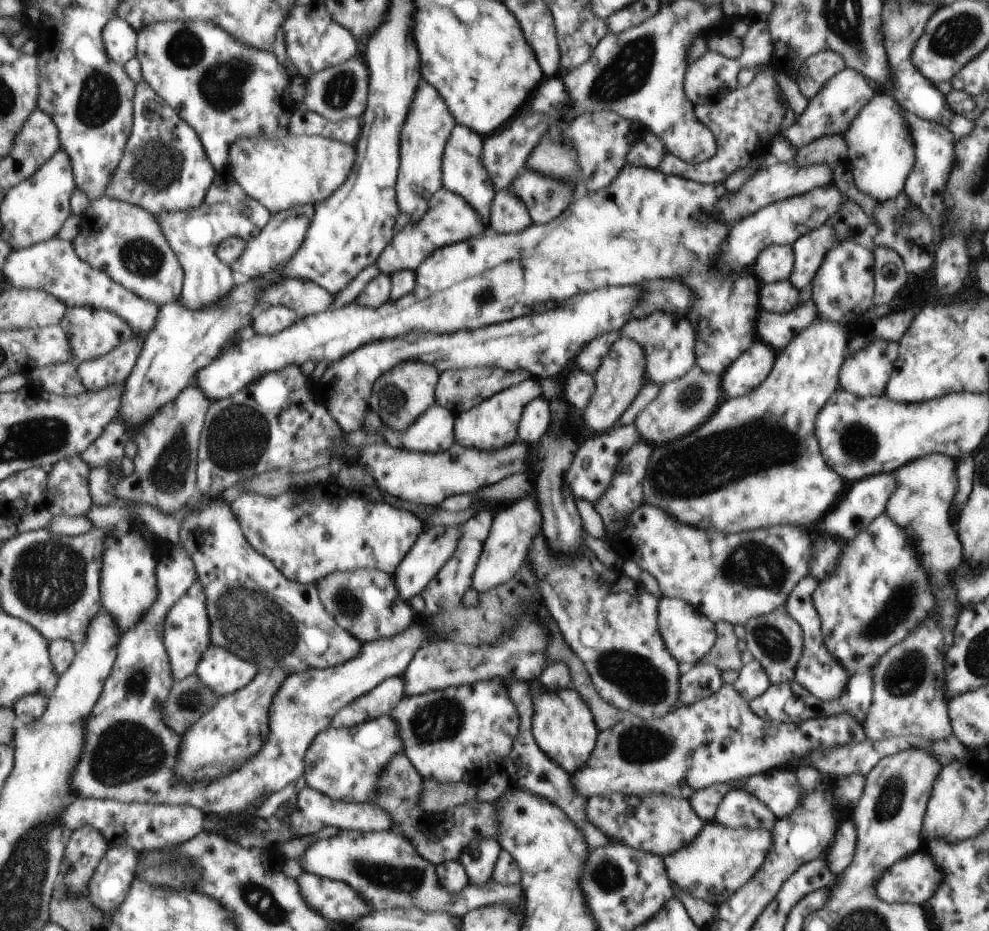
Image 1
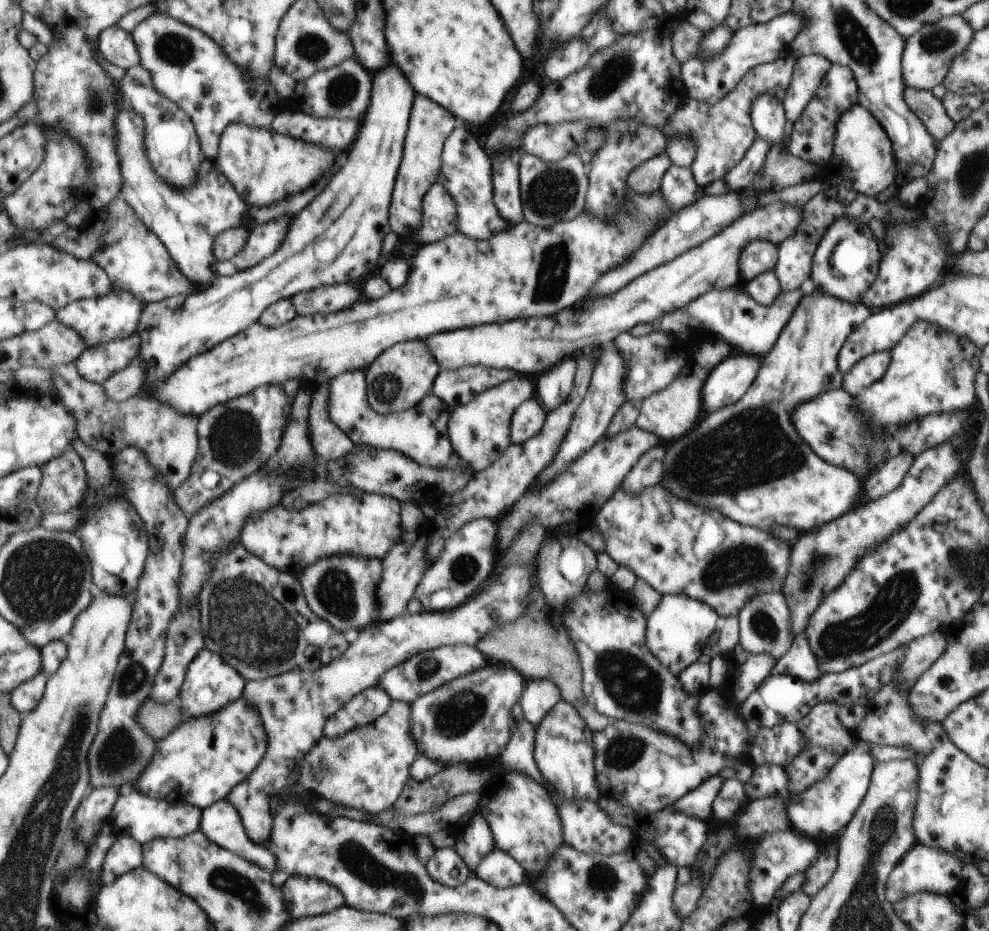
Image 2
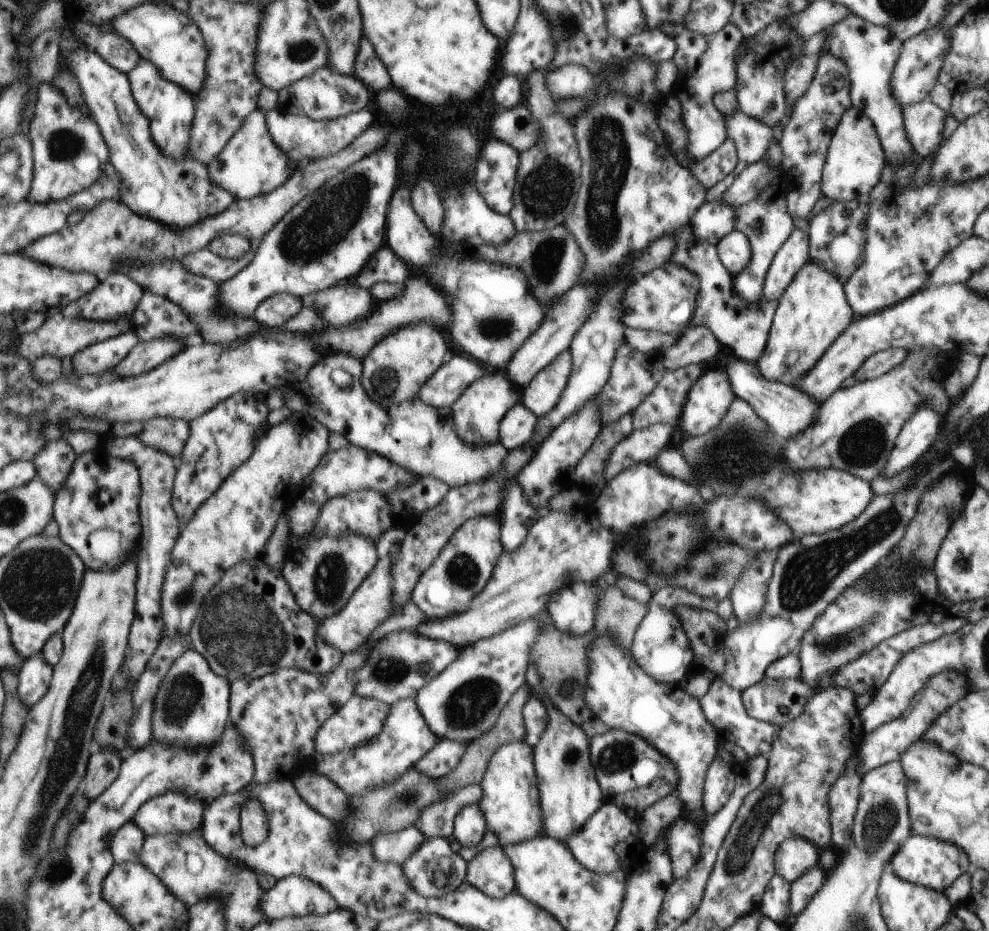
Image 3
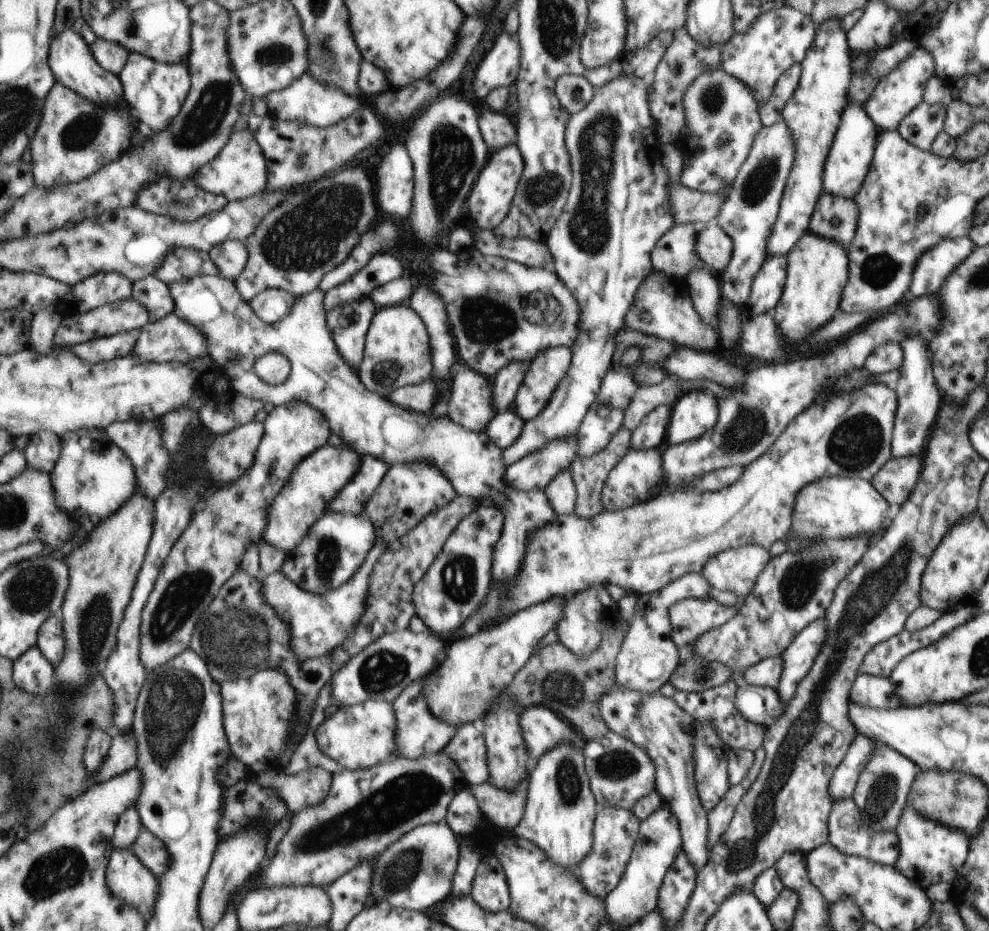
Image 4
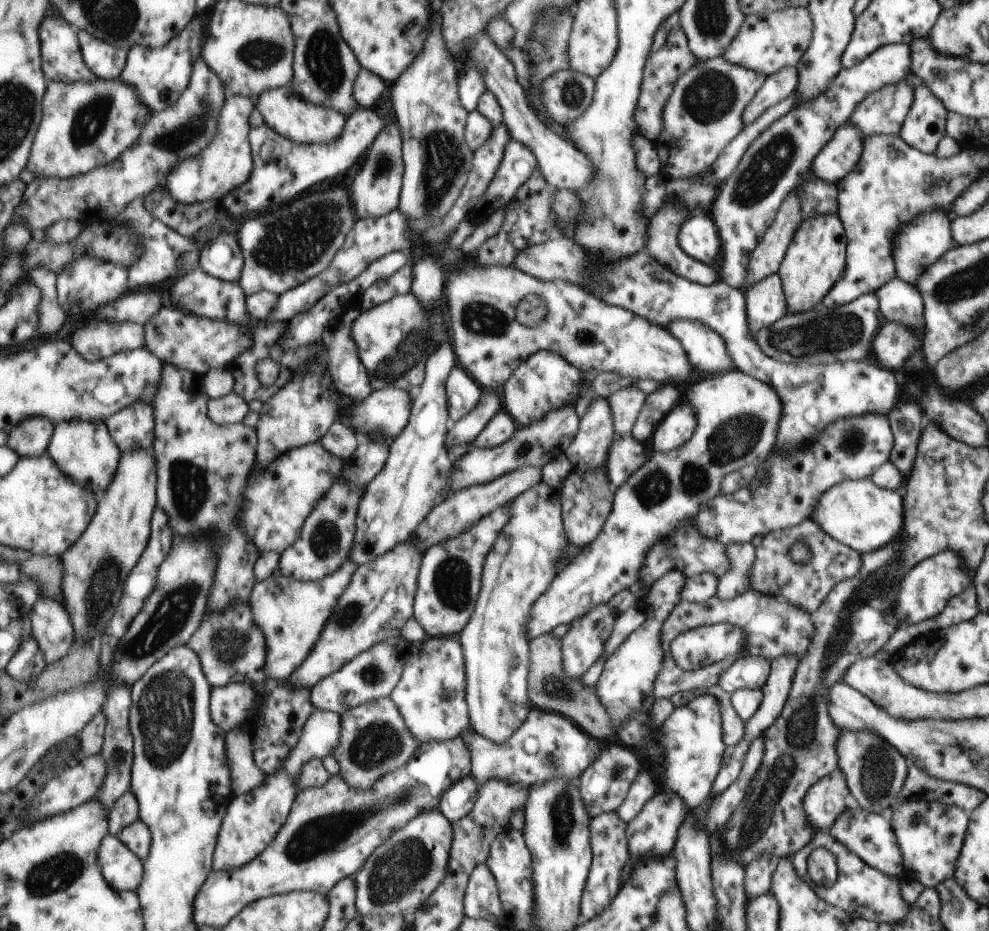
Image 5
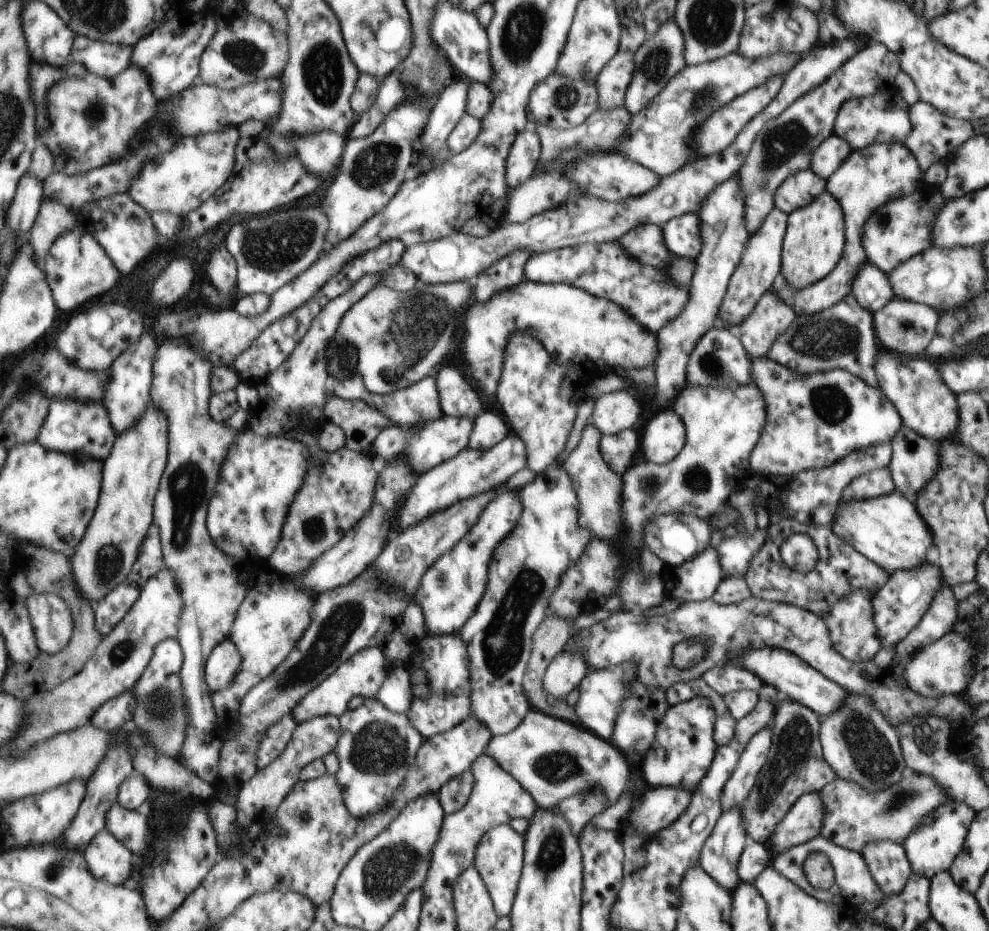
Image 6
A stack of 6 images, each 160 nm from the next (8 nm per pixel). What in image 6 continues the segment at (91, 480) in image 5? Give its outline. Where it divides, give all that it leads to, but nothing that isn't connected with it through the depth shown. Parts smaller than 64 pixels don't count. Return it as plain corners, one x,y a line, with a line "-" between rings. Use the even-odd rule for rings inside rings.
59,399
58,402
50,402
50,413
37,441
47,449
58,453
83,455
105,462
111,456
118,435
104,404

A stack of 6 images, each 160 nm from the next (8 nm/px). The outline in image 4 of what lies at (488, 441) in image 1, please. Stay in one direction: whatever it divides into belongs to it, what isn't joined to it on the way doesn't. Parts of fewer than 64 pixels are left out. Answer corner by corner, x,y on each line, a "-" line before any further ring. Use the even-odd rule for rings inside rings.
459,360
453,364
447,398
444,414
470,431
484,431
497,412
491,404
491,384

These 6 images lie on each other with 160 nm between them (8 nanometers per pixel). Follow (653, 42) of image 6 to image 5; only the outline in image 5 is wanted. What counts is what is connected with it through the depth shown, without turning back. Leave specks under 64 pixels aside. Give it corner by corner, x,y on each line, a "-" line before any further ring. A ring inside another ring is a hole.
671,29
666,36
665,44
655,52
649,53
646,58
645,68
642,70
641,92
638,96
637,112
634,121
637,123
639,133
649,140
657,138
662,133
662,108
666,105
667,98
673,92
677,80
689,69
694,68
699,62
698,58
689,49
689,40
681,29

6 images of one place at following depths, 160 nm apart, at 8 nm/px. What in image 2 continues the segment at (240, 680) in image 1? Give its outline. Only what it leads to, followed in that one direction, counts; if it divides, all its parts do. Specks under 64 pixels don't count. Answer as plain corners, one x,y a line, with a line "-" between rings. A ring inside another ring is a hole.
207,648
198,652
197,658
189,665
186,679
179,694
178,701
187,719
207,716
225,709
244,696
249,681
220,654

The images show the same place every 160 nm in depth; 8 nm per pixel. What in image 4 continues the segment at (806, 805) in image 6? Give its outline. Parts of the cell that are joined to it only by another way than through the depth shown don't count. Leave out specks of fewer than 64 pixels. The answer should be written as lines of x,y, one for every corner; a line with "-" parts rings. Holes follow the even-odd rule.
858,733
851,744
845,759
834,770
830,778
828,793
832,802
851,796
857,777
865,765
871,761
877,742
867,735

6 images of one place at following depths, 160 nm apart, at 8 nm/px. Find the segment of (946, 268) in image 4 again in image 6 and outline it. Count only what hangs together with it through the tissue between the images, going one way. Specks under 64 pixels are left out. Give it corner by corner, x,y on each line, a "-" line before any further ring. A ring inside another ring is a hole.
907,191
905,196
897,200
887,201
874,210
871,218
866,220
862,247
866,253
867,262
874,264
886,275
897,265
931,247
931,224
935,220
937,210
944,205
941,194
925,198
917,191

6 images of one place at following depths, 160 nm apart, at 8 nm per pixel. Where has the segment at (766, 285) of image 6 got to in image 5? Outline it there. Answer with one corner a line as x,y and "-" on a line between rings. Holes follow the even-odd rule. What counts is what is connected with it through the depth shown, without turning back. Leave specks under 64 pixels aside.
795,189
791,190
788,195
782,202
781,208
774,218
774,223
763,234
762,241
758,243
754,253
750,255
747,266
748,277
743,291
750,285
757,284
763,278
778,272
787,246
803,220
801,204

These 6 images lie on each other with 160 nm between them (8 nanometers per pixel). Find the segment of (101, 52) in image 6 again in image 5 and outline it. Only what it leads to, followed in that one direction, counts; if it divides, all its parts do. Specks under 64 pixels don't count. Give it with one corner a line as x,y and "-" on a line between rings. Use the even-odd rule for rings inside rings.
78,30
78,35
84,59
98,78
108,81
121,78
129,50
95,38
90,31

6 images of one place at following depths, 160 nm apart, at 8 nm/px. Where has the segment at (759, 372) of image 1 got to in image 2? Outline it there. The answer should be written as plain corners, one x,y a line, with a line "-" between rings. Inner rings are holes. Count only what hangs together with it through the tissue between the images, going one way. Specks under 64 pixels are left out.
735,354
727,358
725,364
719,363
709,371
705,385
702,386
704,412
713,413
733,405
753,384
759,370
755,356

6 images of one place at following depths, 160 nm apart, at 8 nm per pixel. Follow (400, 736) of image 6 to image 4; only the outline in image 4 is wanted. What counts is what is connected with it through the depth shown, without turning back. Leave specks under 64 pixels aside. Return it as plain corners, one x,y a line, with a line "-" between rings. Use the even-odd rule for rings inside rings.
369,699
358,705
340,706
338,712
324,721
315,730
317,746
327,756
345,769
371,769
385,762
394,754
395,714
391,703

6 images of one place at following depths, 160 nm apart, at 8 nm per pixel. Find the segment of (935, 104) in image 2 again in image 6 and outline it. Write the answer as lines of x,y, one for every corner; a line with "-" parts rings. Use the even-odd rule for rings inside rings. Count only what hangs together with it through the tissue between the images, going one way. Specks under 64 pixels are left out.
921,100
909,107
909,117
911,130
905,137
903,144
914,154
918,165
924,172
931,164
944,160
954,148
973,136
971,122
948,117

